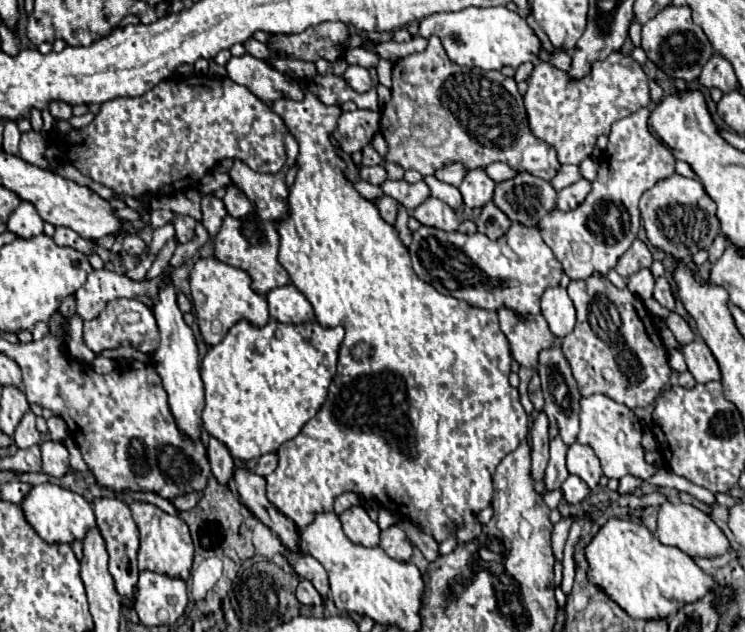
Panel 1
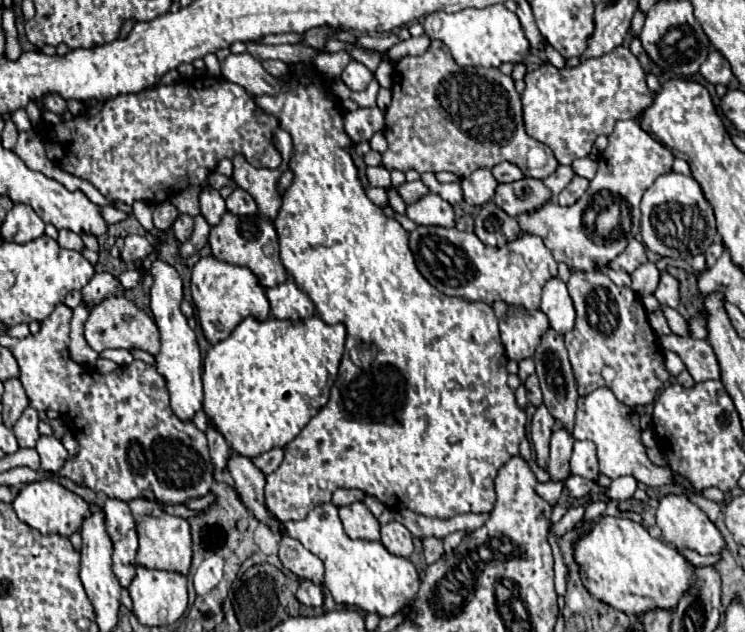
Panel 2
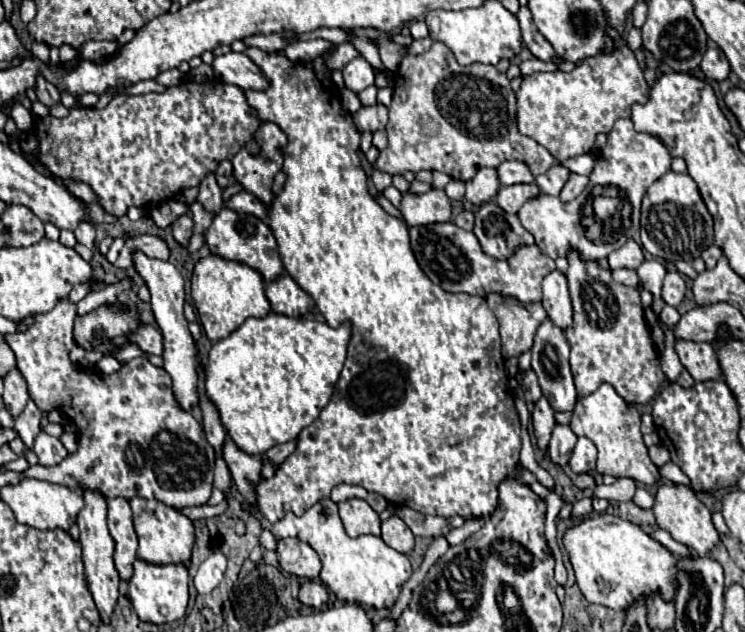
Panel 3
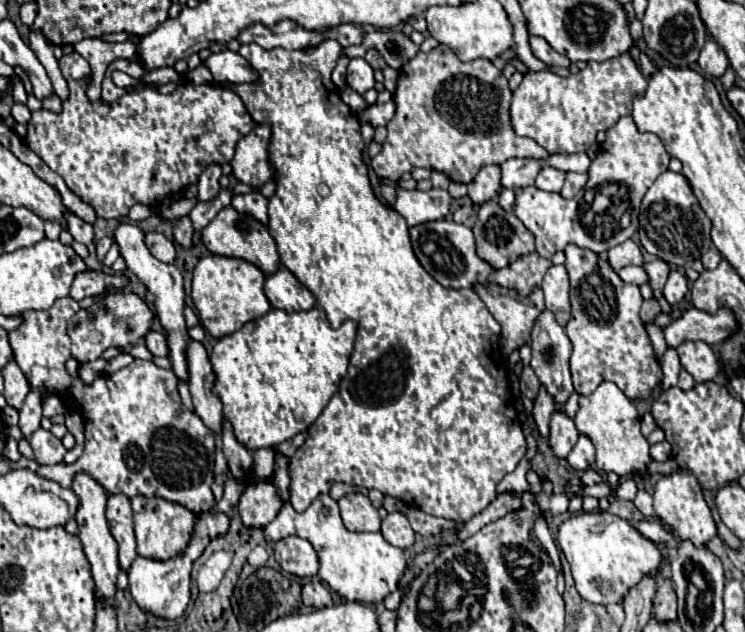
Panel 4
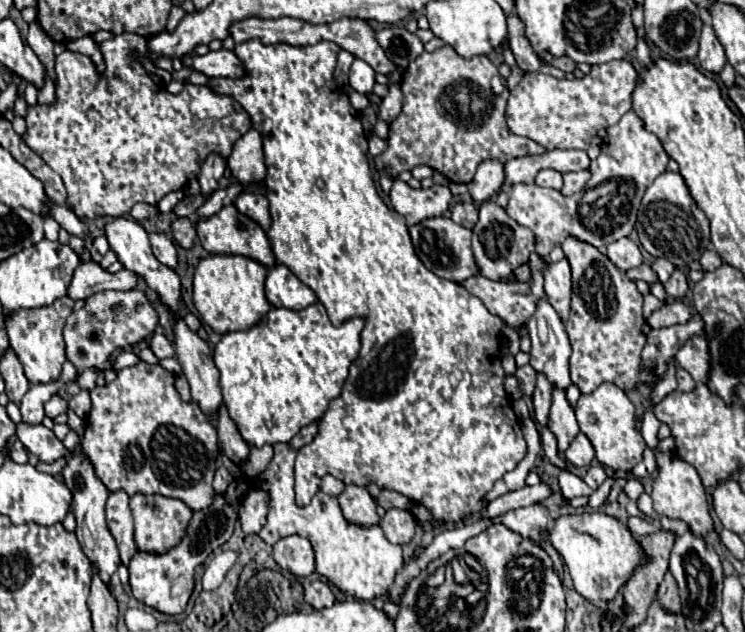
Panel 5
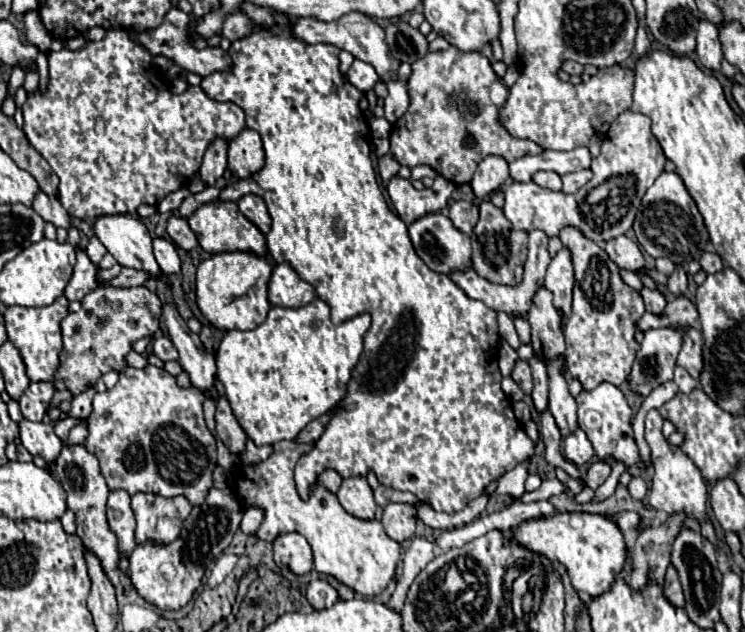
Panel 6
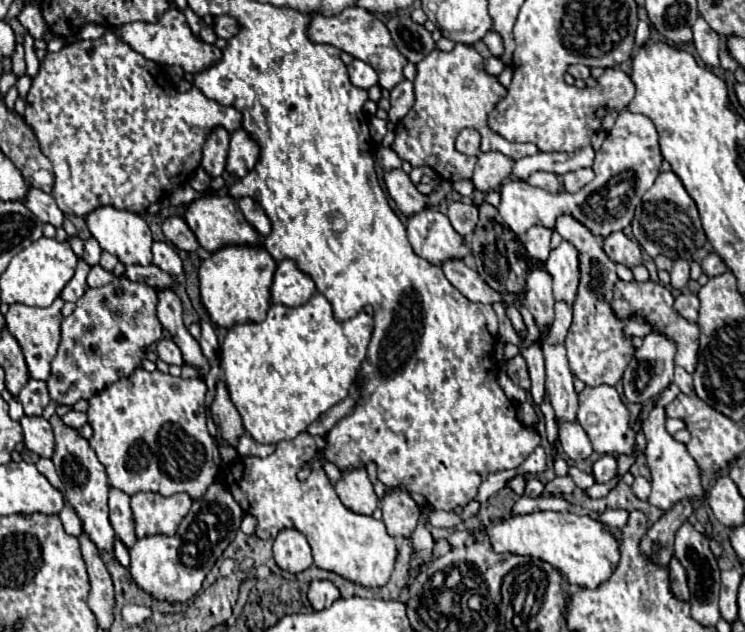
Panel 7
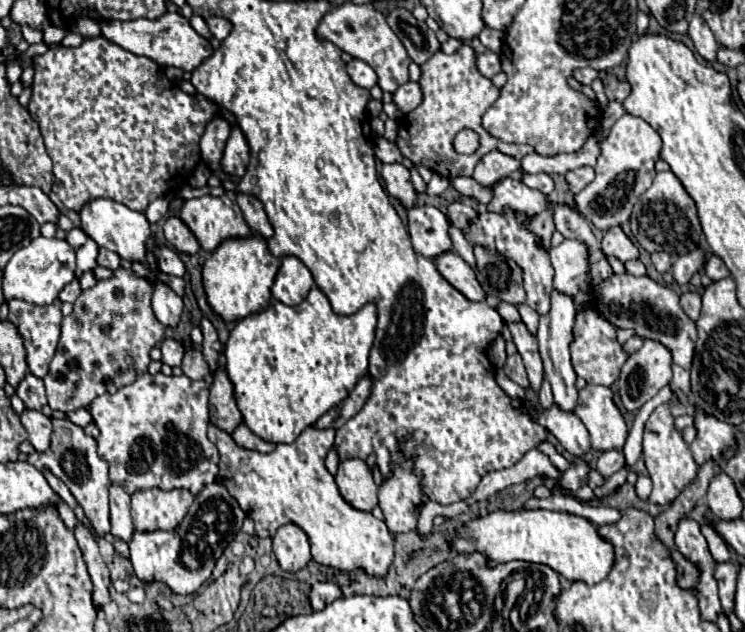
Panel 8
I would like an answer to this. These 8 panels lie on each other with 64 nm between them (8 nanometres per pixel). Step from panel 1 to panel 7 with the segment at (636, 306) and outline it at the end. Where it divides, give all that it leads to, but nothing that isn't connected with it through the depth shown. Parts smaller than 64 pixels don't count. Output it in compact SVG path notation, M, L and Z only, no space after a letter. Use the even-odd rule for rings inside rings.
M560 216L556 232L562 236L562 240L570 242L578 250L578 262L580 262L580 284L574 300L574 318L566 336L566 354L570 372L576 378L580 378L586 386L600 386L600 384L614 386L622 380L622 374L630 364L630 358L634 356L632 340L626 338L624 334L626 322L618 322L618 318L614 318L614 308L610 306L614 282L618 282L616 264L610 262L610 258L596 242L592 232L580 222L576 222L572 216Z

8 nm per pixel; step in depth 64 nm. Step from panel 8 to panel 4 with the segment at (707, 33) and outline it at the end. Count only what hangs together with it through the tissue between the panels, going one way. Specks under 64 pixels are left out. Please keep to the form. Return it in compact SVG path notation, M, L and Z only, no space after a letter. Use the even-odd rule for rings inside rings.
M708 36L708 38L706 38L706 44L704 44L702 52L700 52L698 64L700 64L700 68L702 68L708 76L720 78L720 76L726 72L726 68L728 68L728 58L726 58L724 50Z

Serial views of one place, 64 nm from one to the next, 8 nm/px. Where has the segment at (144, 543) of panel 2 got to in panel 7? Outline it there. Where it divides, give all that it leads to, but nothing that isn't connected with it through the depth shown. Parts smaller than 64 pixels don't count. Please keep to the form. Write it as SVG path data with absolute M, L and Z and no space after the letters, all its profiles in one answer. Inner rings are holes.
M138 492L132 496L132 512L136 520L136 536L166 534L174 536L178 524L188 514L192 500L188 494L160 496L156 492Z

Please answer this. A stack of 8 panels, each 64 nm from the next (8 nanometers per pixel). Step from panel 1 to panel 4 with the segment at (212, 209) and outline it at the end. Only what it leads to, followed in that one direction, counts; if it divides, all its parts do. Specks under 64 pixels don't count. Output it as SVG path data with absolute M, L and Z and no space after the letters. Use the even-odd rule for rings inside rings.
M216 164L208 166L202 172L202 176L198 180L198 200L200 202L208 202L210 198L214 198L214 194L220 192L220 184L218 184L220 176L222 176L222 172L220 172L220 166L216 166Z

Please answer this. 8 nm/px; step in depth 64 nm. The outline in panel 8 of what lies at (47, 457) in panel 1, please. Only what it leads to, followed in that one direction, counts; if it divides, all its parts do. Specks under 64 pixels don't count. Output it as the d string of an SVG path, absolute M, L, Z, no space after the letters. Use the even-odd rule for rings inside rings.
M24 410L22 416L22 426L28 432L28 442L34 446L36 452L46 452L50 446L50 434L52 434L52 422L48 416L36 410Z

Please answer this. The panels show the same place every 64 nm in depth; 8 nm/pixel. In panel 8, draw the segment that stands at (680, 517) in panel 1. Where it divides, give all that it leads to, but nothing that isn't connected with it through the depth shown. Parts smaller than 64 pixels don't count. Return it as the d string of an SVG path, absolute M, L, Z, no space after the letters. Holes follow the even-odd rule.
M650 414L644 428L644 462L654 482L654 490L650 494L650 502L668 506L676 500L676 496L696 480L698 464L692 458L690 446L682 440L680 432L674 428L672 414Z

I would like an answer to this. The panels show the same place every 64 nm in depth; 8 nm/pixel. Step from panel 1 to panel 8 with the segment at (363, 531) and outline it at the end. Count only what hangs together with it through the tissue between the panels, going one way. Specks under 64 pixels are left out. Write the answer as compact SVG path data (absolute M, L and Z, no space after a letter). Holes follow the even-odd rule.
M360 458L340 462L336 486L342 498L356 510L372 512L372 508L378 504L378 486L374 484L366 462Z

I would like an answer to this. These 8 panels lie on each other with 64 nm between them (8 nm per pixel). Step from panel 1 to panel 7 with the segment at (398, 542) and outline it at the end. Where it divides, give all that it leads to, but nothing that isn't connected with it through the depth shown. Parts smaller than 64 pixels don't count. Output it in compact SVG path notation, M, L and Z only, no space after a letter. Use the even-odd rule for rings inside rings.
M392 488L392 492L382 498L380 508L384 512L382 520L392 538L408 538L414 532L420 518L420 506L410 498L408 492Z

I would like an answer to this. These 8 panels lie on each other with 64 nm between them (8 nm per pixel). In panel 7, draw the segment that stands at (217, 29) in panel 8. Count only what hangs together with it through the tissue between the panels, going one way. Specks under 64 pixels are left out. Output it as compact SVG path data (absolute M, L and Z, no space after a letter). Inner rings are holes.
M216 16L214 18L214 32L218 38L224 38L224 40L230 40L232 36L236 36L240 32L240 24L234 16Z

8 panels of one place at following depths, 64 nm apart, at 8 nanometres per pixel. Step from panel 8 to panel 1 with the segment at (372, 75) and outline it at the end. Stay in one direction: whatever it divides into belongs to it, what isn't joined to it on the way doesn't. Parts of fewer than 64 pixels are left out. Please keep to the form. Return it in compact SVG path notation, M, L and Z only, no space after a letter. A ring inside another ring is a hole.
M348 66L344 72L344 80L346 84L356 90L356 92L368 92L372 88L372 80L366 68L362 66Z

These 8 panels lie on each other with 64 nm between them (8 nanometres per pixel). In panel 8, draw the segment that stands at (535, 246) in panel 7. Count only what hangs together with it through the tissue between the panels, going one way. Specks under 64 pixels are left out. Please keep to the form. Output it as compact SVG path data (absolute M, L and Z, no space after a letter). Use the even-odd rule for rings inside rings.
M552 208L540 212L540 214L530 222L530 230L534 230L534 234L538 234L538 238L542 238L542 246L546 246L546 250L550 250L550 238L552 238L552 232L554 232Z

